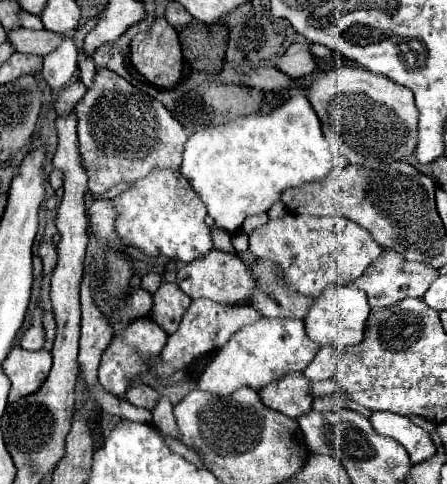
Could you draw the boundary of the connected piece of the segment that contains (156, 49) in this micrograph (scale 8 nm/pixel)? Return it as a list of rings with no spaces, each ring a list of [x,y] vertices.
[[[157,18],[149,32],[141,32],[133,38],[131,62],[137,68],[137,72],[143,74],[151,84],[157,84],[159,88],[173,88],[181,80],[183,72],[183,54],[175,28],[165,18]]]

